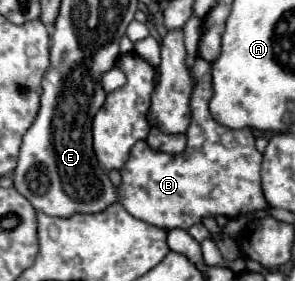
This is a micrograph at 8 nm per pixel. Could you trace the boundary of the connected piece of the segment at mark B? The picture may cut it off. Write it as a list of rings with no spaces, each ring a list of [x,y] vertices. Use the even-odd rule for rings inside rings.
[[[195,56],[193,64],[193,76],[197,78],[197,86],[191,96],[191,124],[187,132],[187,148],[181,154],[169,154],[169,152],[155,152],[147,146],[145,140],[139,140],[131,152],[129,160],[123,164],[121,172],[121,186],[117,188],[119,202],[123,208],[137,220],[143,220],[147,224],[153,224],[163,230],[173,230],[173,228],[191,228],[205,216],[227,216],[227,218],[237,218],[241,214],[251,214],[259,210],[267,210],[269,204],[261,192],[261,180],[259,180],[259,170],[261,170],[261,160],[263,156],[255,148],[255,136],[251,128],[239,128],[231,130],[221,126],[209,112],[209,100],[213,98],[213,84],[211,84],[211,64],[207,60],[201,60],[201,56]],[[211,130],[225,130],[225,142],[219,138],[211,138]]]

